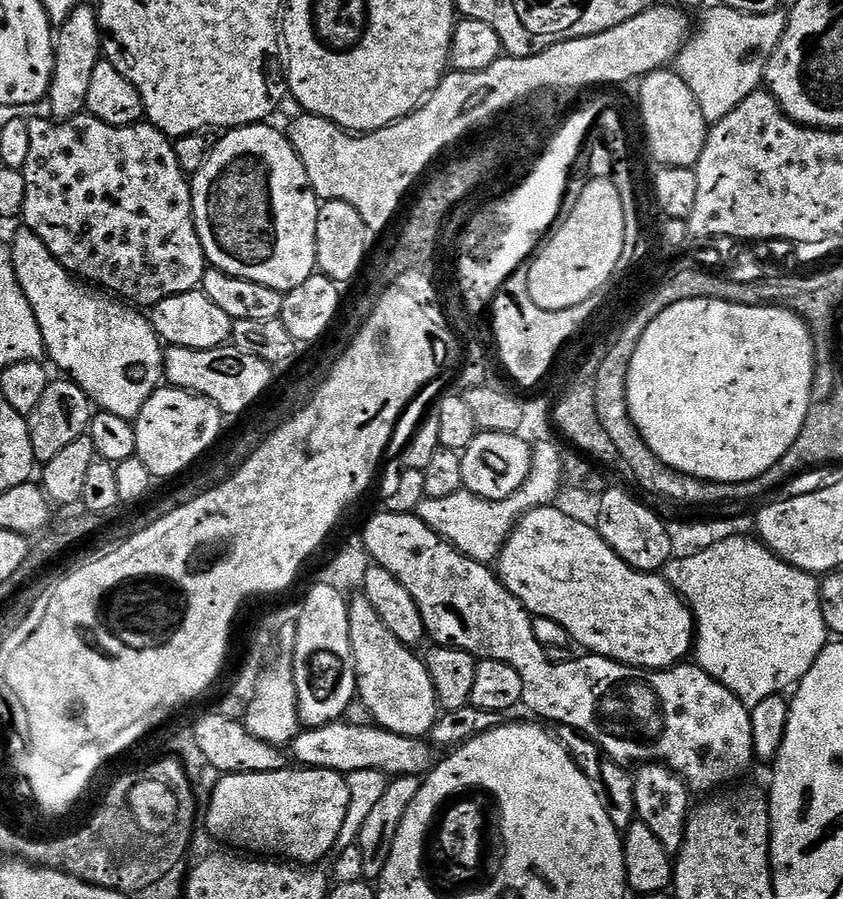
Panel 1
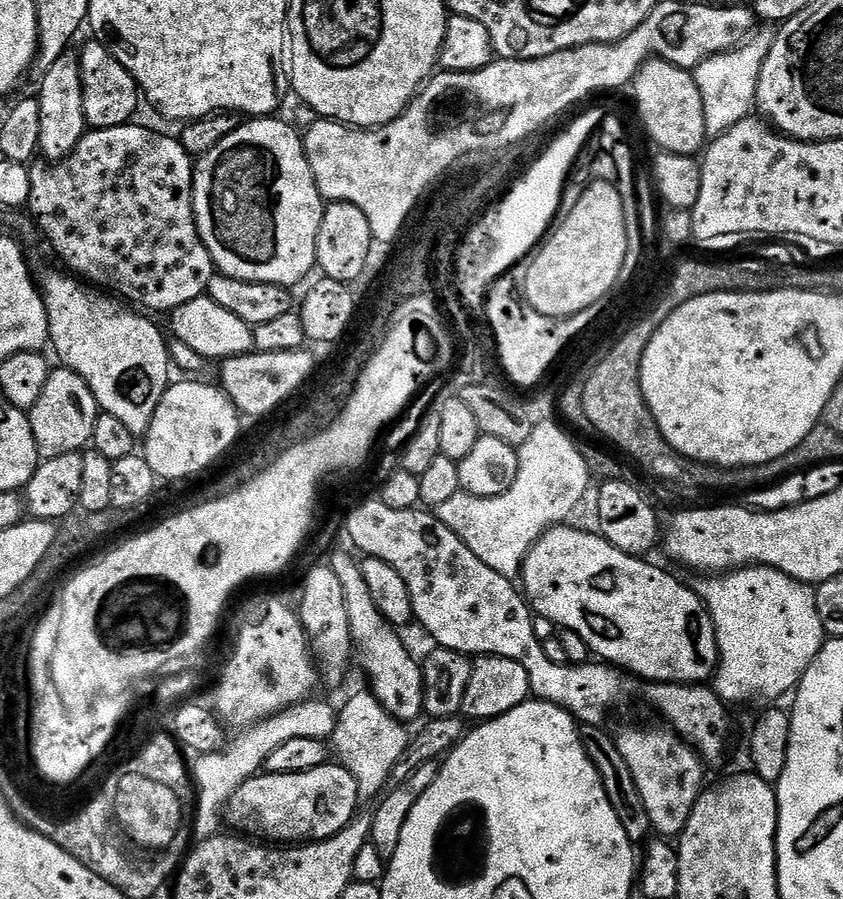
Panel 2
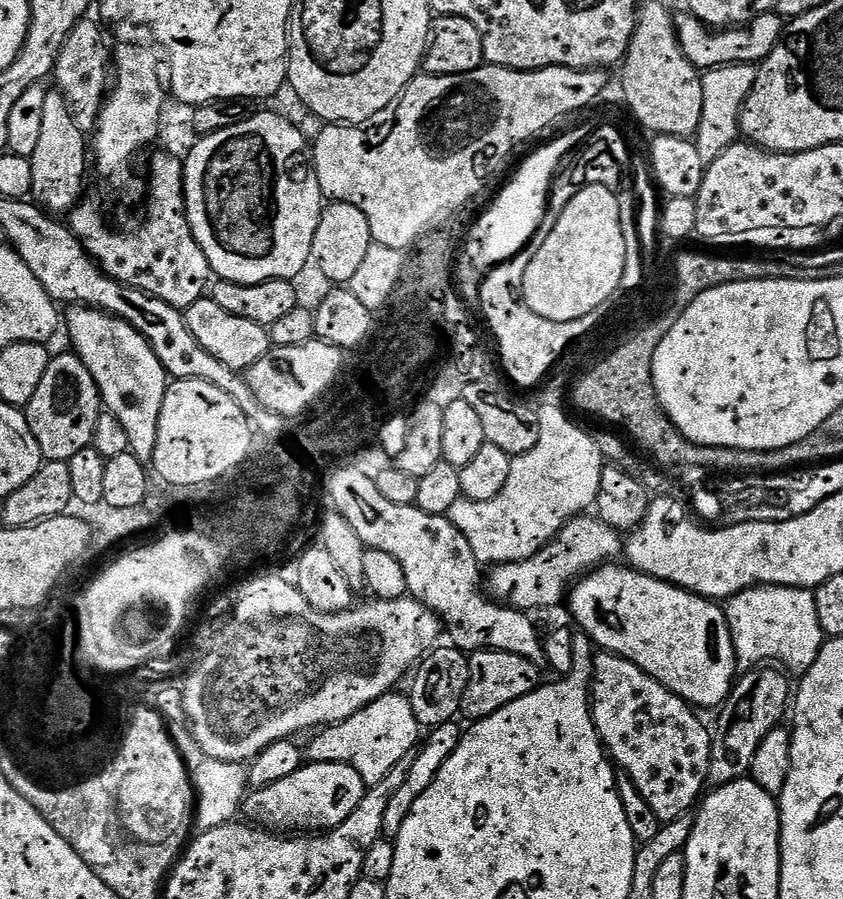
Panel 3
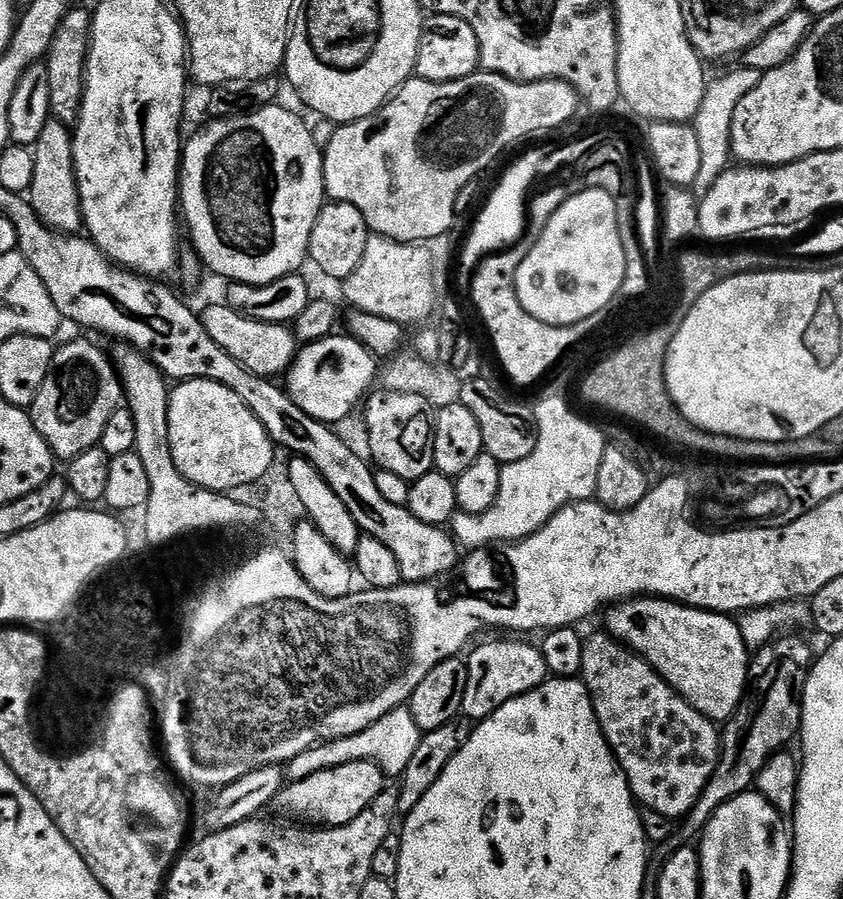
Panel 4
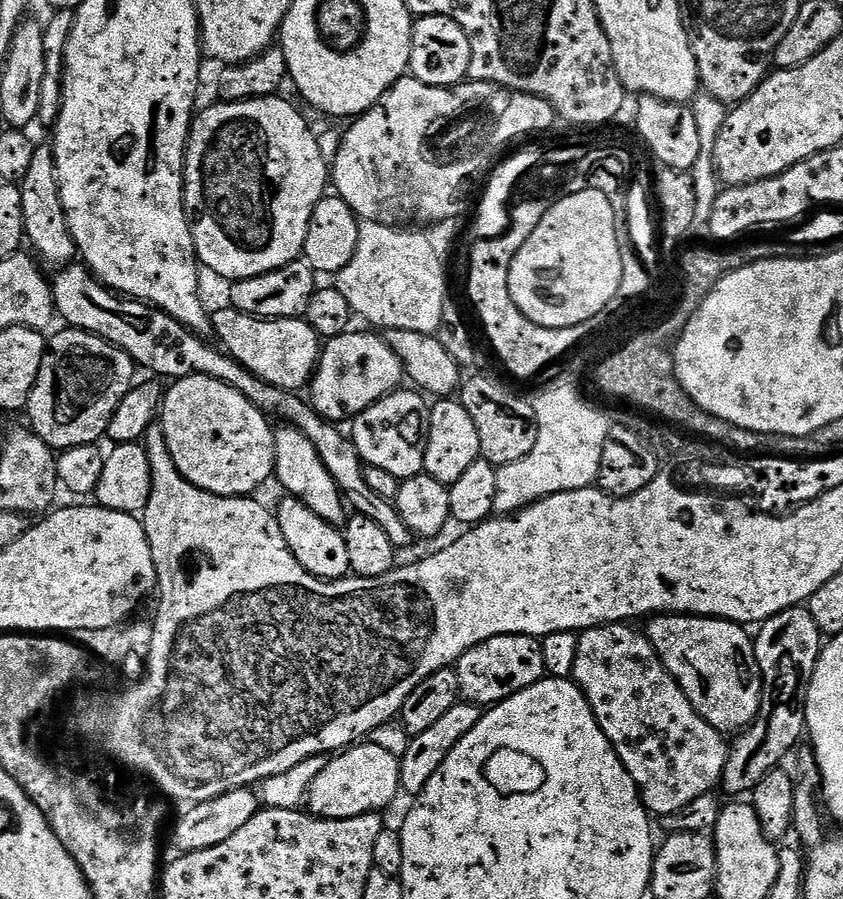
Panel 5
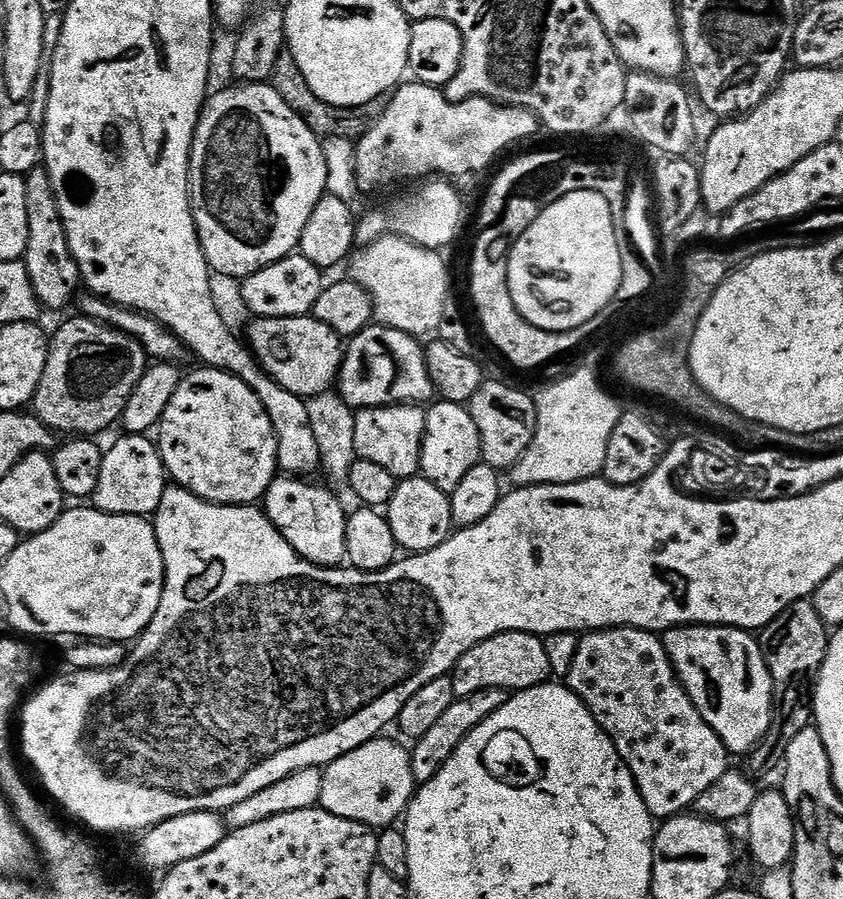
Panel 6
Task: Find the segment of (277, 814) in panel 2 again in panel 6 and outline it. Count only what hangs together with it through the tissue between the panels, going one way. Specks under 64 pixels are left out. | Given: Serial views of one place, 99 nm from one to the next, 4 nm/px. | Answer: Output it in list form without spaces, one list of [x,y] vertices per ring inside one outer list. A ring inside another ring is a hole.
[[[384,739],[366,742],[326,765],[319,807],[338,818],[367,824],[373,830],[395,825],[403,817],[418,787],[412,773],[412,753],[403,743]]]

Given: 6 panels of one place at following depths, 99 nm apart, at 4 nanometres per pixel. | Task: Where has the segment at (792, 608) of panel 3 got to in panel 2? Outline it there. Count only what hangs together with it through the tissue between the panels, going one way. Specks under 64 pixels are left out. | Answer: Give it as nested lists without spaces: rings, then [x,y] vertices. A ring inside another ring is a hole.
[[[750,564],[723,574],[704,574],[699,579],[694,584],[694,591],[714,622],[720,655],[710,687],[729,706],[748,704],[751,700],[776,702],[779,696],[786,695],[788,691],[789,695],[826,643],[822,618],[818,618],[815,587],[790,578],[790,574],[782,574],[782,570],[767,568],[764,564]]]

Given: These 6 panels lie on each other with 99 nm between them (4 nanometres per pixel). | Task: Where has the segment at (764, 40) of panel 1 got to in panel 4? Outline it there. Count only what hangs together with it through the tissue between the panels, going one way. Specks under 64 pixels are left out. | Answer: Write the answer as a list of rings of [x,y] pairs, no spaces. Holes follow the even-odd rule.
[[[737,66],[733,72],[728,72],[725,76],[718,77],[717,80],[709,79],[705,83],[702,106],[698,106],[698,114],[694,121],[694,127],[698,134],[698,155],[701,159],[698,161],[698,178],[694,178],[694,182],[690,187],[697,197],[705,196],[710,190],[710,186],[714,186],[714,182],[718,182],[718,178],[722,178],[724,171],[733,163],[730,126],[734,126],[734,110],[738,110],[738,102],[742,102],[742,98],[746,98],[746,94],[750,94],[750,90],[754,90],[754,86],[758,86],[761,75],[761,72],[753,68]]]

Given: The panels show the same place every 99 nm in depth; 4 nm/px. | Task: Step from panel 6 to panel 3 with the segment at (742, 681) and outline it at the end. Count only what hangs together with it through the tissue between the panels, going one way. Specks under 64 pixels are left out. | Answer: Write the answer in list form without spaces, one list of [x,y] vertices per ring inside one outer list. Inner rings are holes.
[[[601,564],[576,581],[566,600],[572,607],[575,627],[580,627],[597,649],[634,662],[638,670],[646,670],[650,678],[662,682],[687,704],[719,709],[738,679],[734,642],[723,607],[621,564]]]

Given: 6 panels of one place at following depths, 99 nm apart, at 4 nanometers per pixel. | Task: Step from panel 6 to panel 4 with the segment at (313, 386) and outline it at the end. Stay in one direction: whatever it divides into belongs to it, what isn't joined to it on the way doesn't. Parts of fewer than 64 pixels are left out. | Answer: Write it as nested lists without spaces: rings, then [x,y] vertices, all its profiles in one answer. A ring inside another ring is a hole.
[[[227,303],[212,304],[205,312],[199,313],[202,326],[206,326],[206,334],[234,358],[234,362],[242,362],[246,370],[265,378],[280,378],[287,373],[292,360],[298,351],[295,331],[287,324],[267,324],[254,322],[254,318],[246,318],[238,314]]]

